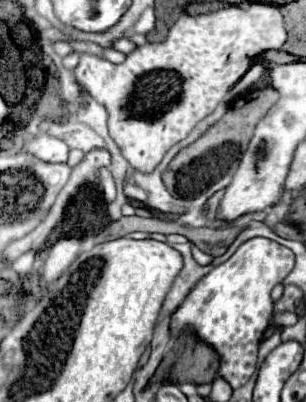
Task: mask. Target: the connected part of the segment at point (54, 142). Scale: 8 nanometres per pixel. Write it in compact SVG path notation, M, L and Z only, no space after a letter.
M40 135L34 137L32 141L28 141L22 151L36 155L38 159L46 161L46 163L66 163L68 161L68 145L56 137L50 135Z

